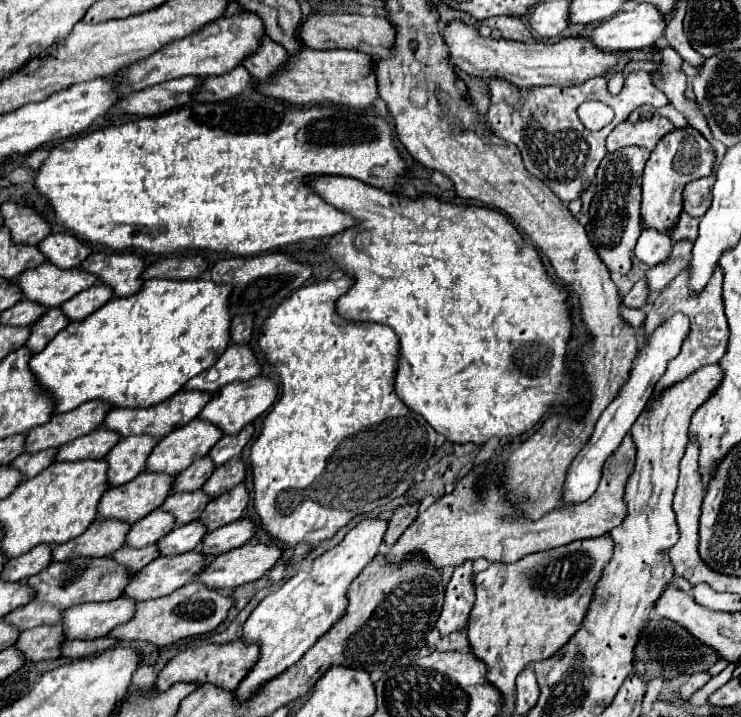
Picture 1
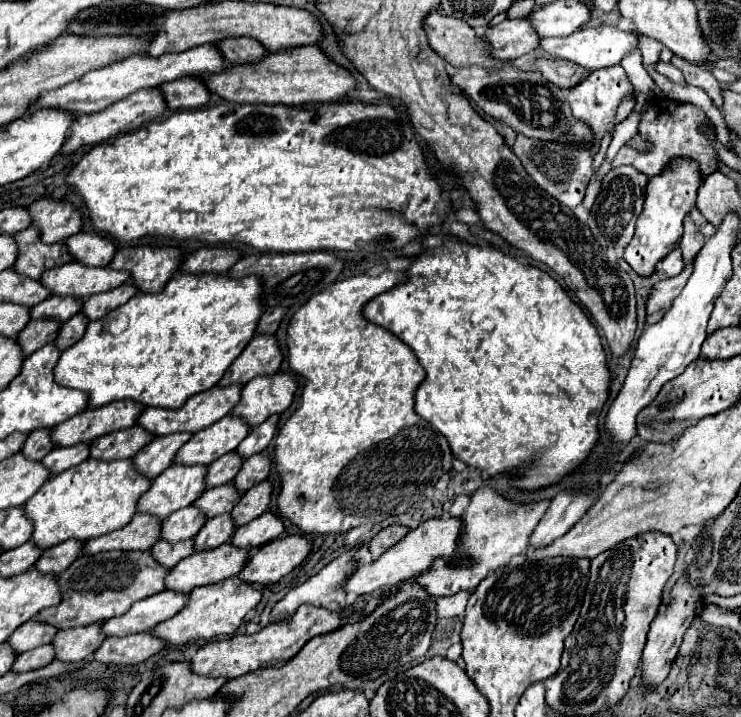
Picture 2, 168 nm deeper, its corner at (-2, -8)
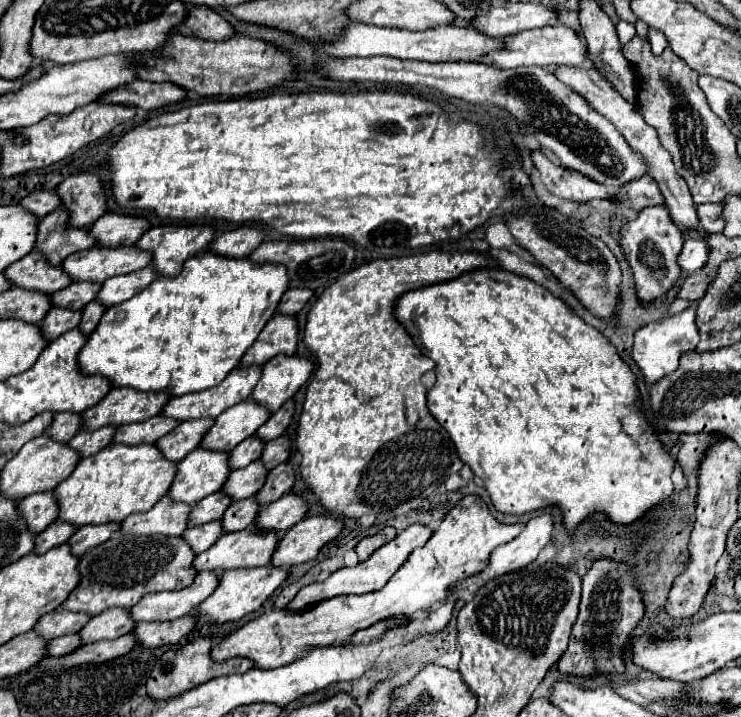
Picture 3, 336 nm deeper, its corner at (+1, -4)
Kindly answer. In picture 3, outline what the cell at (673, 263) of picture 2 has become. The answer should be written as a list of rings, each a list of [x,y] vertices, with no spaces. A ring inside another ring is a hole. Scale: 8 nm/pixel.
[[[689,237],[683,243],[683,249],[677,257],[677,265],[681,267],[683,273],[695,273],[699,271],[707,261],[707,247],[701,239]]]

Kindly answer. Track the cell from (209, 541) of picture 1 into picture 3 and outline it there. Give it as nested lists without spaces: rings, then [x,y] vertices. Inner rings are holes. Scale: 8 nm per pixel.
[[[285,495],[281,499],[265,505],[259,511],[255,525],[259,529],[275,531],[277,535],[281,535],[287,529],[291,529],[295,523],[299,523],[305,517],[305,511],[307,511],[307,503],[301,497]]]

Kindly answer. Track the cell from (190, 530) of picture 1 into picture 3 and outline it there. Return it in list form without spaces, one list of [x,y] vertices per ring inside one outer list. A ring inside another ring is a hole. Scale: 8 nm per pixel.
[[[253,497],[243,499],[243,501],[233,501],[227,507],[225,517],[221,517],[221,527],[225,527],[225,533],[241,531],[255,521],[257,513],[259,513],[259,505]]]

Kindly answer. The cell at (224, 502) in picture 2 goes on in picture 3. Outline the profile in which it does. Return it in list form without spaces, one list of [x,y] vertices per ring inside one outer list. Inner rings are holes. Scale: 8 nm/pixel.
[[[253,461],[249,467],[231,471],[231,475],[225,481],[221,491],[225,491],[225,495],[229,495],[229,499],[233,499],[233,501],[253,497],[265,483],[265,477],[267,477],[267,469],[263,467],[263,463]]]

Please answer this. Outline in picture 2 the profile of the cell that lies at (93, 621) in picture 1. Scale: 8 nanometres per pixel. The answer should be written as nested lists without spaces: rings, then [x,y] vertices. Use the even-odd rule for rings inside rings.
[[[180,591],[156,593],[150,599],[136,601],[130,607],[130,611],[126,611],[124,615],[104,621],[102,629],[108,637],[148,631],[154,629],[158,623],[174,617],[178,611],[184,609],[186,603],[188,603],[188,593]]]

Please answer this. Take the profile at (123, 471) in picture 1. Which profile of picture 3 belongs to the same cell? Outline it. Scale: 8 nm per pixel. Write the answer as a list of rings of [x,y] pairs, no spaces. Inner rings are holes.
[[[193,419],[193,421],[183,421],[177,425],[169,435],[161,437],[157,441],[157,449],[173,463],[181,461],[187,453],[191,453],[203,435],[209,431],[213,425],[213,419]]]

